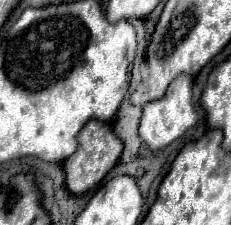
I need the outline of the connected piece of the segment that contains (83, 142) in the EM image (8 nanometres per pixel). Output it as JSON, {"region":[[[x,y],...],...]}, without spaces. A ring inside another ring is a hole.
{"region":[[[90,120],[80,136],[78,136],[78,150],[64,162],[64,170],[66,170],[66,188],[70,190],[70,194],[78,196],[78,194],[84,194],[92,188],[96,188],[104,176],[118,164],[120,156],[122,156],[122,150],[124,150],[124,144],[122,140],[116,136],[114,128],[110,122],[100,122],[100,120]]]}

